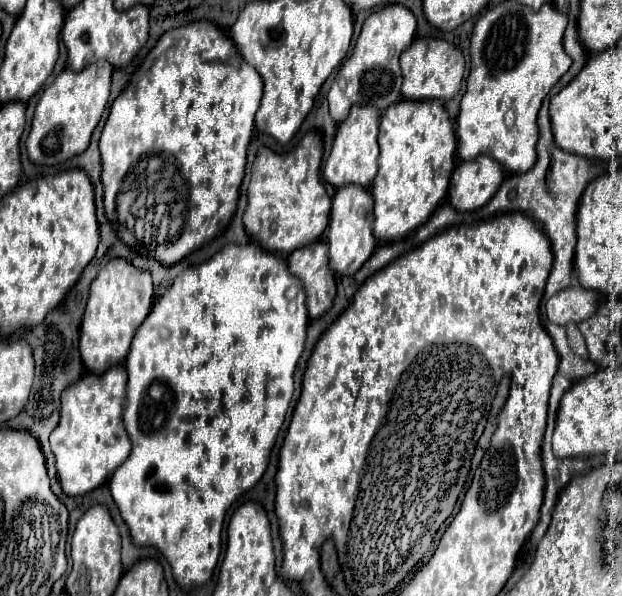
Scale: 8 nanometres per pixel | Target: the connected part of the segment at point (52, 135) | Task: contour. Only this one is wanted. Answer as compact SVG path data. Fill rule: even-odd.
M101 59L83 71L71 71L65 69L55 77L51 85L45 87L35 115L33 125L29 131L29 137L25 141L29 159L37 165L57 165L63 163L75 155L81 155L85 147L89 147L89 139L93 129L97 127L105 105L109 101L109 87L111 87L111 75L113 67L109 67L109 61Z

